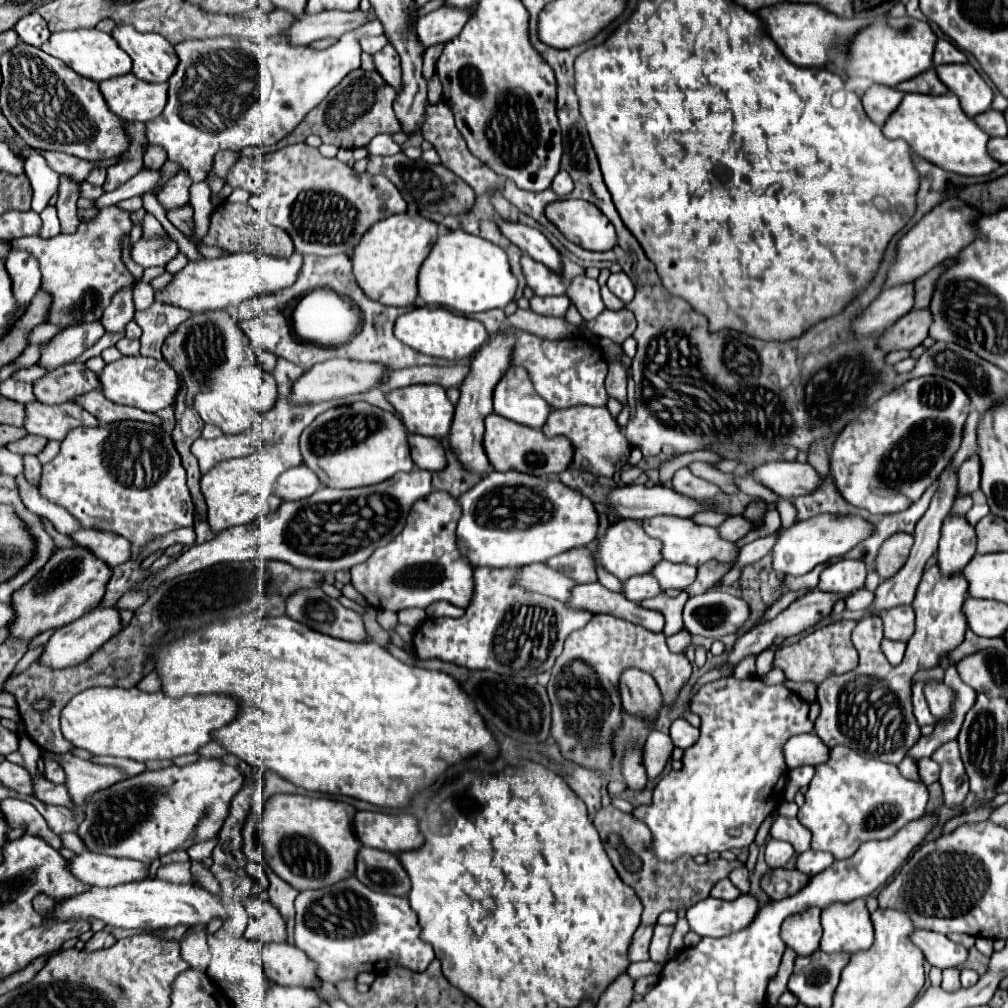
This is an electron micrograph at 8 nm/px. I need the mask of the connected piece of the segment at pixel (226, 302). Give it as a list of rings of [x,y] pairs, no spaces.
[[[238,253],[238,255],[222,255],[216,259],[188,261],[188,265],[180,269],[164,289],[154,291],[154,299],[166,305],[186,309],[190,313],[240,305],[242,301],[254,295],[274,293],[278,289],[290,287],[298,277],[302,261],[304,257],[300,253],[294,253],[288,259],[276,259],[262,253]]]

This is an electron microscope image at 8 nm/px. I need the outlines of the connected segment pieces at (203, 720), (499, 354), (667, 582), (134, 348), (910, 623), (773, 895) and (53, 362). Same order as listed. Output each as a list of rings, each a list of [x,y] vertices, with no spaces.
[[[90,687],[74,695],[62,709],[62,733],[70,743],[94,755],[126,757],[134,761],[174,759],[184,753],[196,753],[210,743],[212,733],[236,719],[238,711],[238,699],[222,693],[172,699],[162,691],[146,693],[138,687]]]
[[[500,333],[494,337],[488,345],[484,345],[476,355],[470,365],[470,375],[460,387],[460,401],[454,411],[454,421],[448,437],[448,445],[454,451],[456,459],[468,469],[470,473],[476,475],[486,475],[490,471],[490,461],[486,457],[486,451],[482,447],[482,437],[484,437],[484,417],[492,413],[492,391],[496,383],[502,379],[506,369],[510,367],[510,355],[512,355],[512,343],[514,337]]]
[[[660,561],[652,569],[652,575],[658,579],[658,583],[660,583],[660,587],[664,591],[670,589],[670,587],[674,587],[674,589],[686,589],[696,579],[696,567],[686,565],[686,563]]]
[[[120,339],[118,343],[116,343],[116,349],[122,353],[122,355],[136,355],[138,353],[138,349],[140,349],[140,341],[132,341],[132,339]]]
[[[898,605],[880,613],[884,635],[892,641],[908,641],[914,633],[914,611],[910,605]]]
[[[776,869],[762,877],[762,889],[772,901],[778,901],[780,897],[790,897],[792,893],[800,891],[808,881],[810,877],[798,869]]]
[[[92,321],[88,325],[72,325],[64,329],[60,335],[50,339],[50,343],[42,349],[40,363],[46,369],[56,369],[64,363],[74,361],[88,347],[92,347],[106,333],[100,321]]]

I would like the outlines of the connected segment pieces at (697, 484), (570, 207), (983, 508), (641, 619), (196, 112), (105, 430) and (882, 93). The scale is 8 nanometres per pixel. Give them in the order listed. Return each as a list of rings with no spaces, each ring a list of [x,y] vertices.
[[[682,467],[674,473],[672,487],[674,487],[674,491],[688,495],[688,497],[696,497],[696,499],[712,499],[722,493],[722,489],[718,485],[694,477],[688,467]]]
[[[560,199],[546,205],[544,213],[568,241],[584,249],[608,251],[618,241],[614,225],[588,201]]]
[[[984,503],[984,505],[974,505],[966,517],[968,517],[968,523],[970,523],[970,525],[976,525],[976,523],[978,523],[982,517],[986,517],[988,513],[990,513],[990,509],[988,509],[988,505]]]
[[[600,583],[576,585],[572,589],[572,597],[568,605],[576,609],[586,609],[590,613],[608,613],[608,615],[632,621],[636,625],[642,625],[644,629],[654,633],[664,629],[664,615],[660,611],[644,609],[638,603],[626,599],[624,595],[608,591]]]
[[[370,23],[364,25],[364,27],[360,27],[360,29],[356,29],[356,31],[350,31],[350,33],[342,35],[342,37],[338,39],[338,43],[334,43],[332,47],[322,49],[322,51],[312,49],[310,45],[288,45],[288,41],[284,41],[284,37],[270,37],[270,39],[264,39],[264,41],[234,39],[234,37],[216,37],[216,39],[184,41],[184,43],[176,45],[176,53],[178,53],[180,63],[178,63],[176,71],[172,73],[172,77],[168,79],[168,85],[170,85],[170,89],[168,89],[168,103],[166,103],[166,107],[164,107],[164,111],[162,111],[160,117],[156,117],[156,119],[152,119],[152,121],[146,123],[148,141],[150,141],[152,145],[164,147],[166,153],[168,153],[168,159],[180,163],[182,169],[188,173],[188,177],[192,177],[192,183],[200,183],[200,181],[204,181],[204,179],[208,177],[210,167],[212,167],[212,161],[214,161],[214,155],[216,155],[218,151],[242,151],[242,149],[248,147],[248,145],[266,145],[266,147],[270,147],[270,145],[276,145],[278,141],[282,141],[286,135],[290,135],[292,129],[296,129],[296,127],[302,123],[302,119],[304,119],[314,107],[318,107],[318,105],[322,103],[322,99],[330,93],[332,87],[336,87],[350,71],[354,71],[354,69],[360,67],[360,53],[362,53],[362,49],[360,49],[360,37],[362,37],[362,35],[372,35]]]
[[[120,421],[96,429],[72,429],[60,445],[60,453],[44,465],[40,495],[68,509],[84,525],[84,529],[112,531],[126,537],[132,543],[132,559],[136,559],[136,553],[140,553],[142,545],[152,537],[194,525],[194,507],[186,487],[186,471],[170,433],[162,427],[140,421]]]
[[[870,85],[868,91],[862,95],[862,105],[866,115],[878,125],[882,127],[886,123],[886,119],[890,117],[890,113],[900,105],[904,93],[894,89],[894,87],[886,87],[886,85]]]

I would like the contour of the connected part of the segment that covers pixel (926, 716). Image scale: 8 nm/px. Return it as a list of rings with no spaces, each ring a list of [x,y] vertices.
[[[916,683],[912,691],[912,703],[914,703],[914,715],[918,719],[918,725],[934,725],[936,717],[932,717],[926,697],[924,697],[924,683]]]

